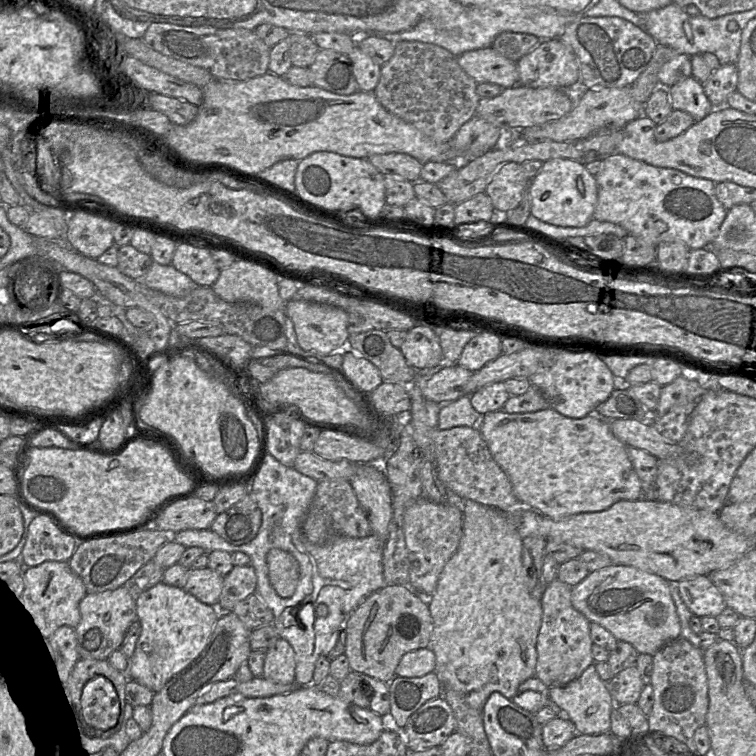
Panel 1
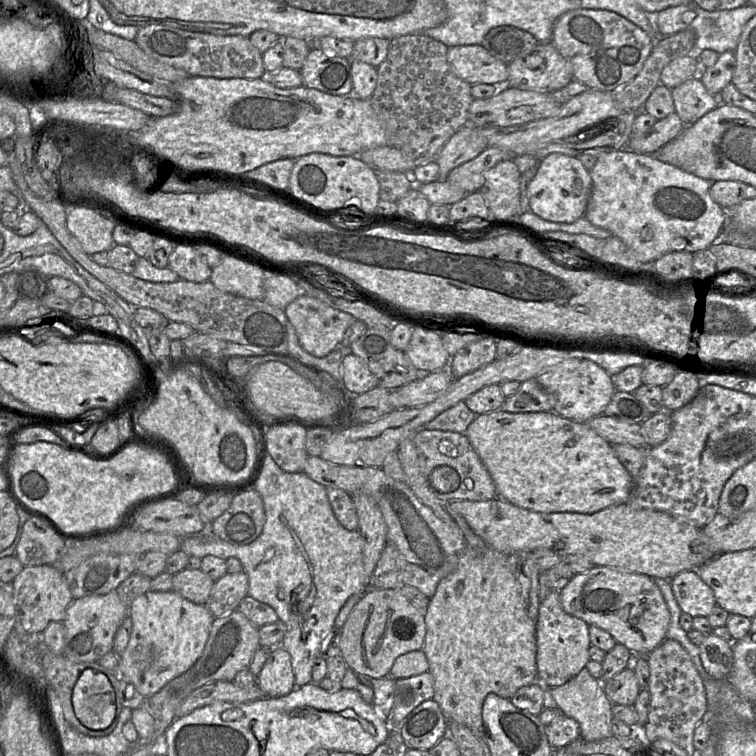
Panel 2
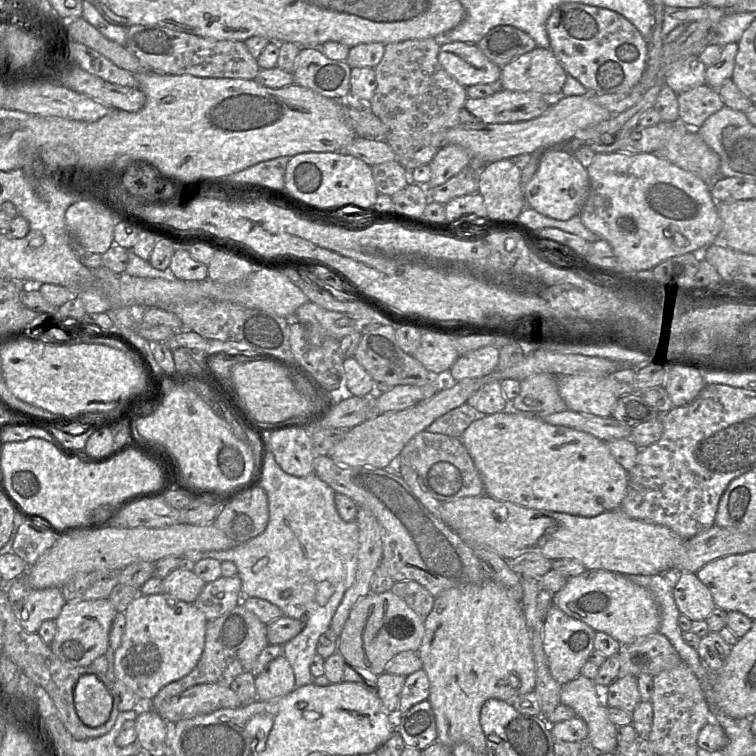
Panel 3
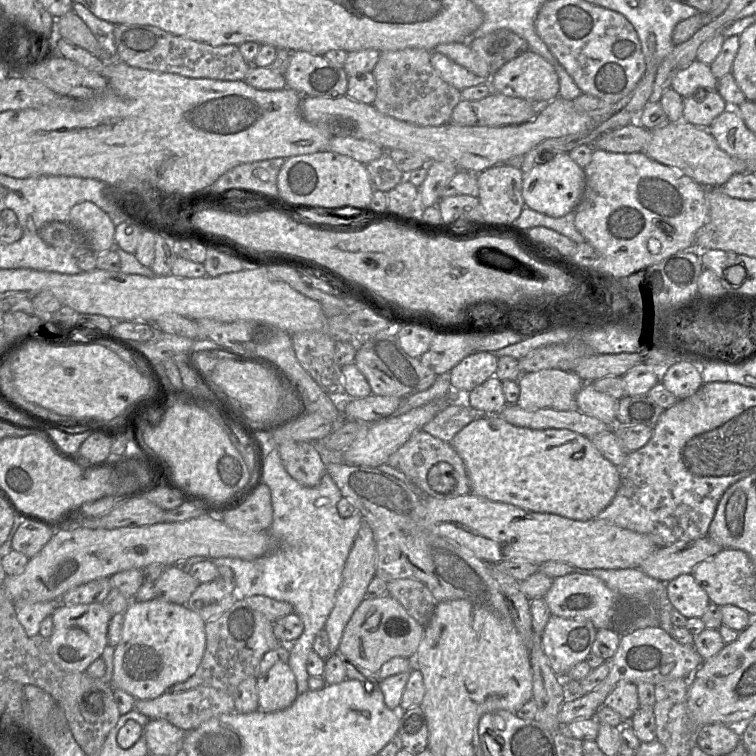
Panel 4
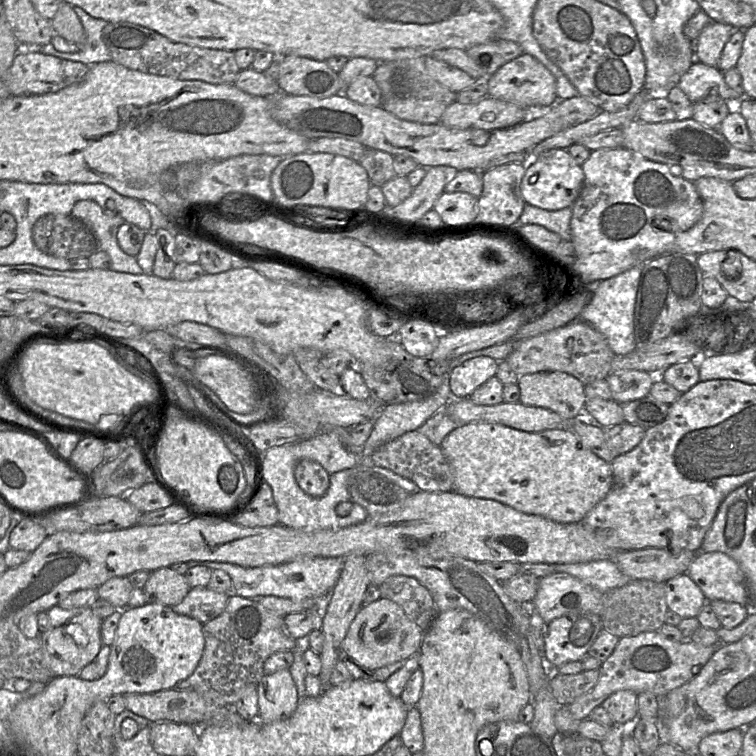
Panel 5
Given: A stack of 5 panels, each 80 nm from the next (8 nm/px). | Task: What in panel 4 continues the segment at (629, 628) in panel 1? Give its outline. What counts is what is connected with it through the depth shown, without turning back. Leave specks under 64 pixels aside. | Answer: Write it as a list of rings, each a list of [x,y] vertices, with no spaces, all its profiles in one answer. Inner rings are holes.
[[[573,572],[556,577],[543,598],[551,615],[575,620],[589,620],[596,629],[613,629],[613,616],[619,596],[593,575]]]

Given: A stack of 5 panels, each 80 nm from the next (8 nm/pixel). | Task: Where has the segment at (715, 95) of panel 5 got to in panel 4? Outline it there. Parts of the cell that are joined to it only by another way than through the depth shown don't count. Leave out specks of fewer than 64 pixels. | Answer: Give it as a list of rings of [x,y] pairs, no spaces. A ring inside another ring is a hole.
[[[695,60],[688,68],[678,72],[671,83],[671,88],[683,98],[693,96],[698,89],[717,90],[718,80],[710,66]]]

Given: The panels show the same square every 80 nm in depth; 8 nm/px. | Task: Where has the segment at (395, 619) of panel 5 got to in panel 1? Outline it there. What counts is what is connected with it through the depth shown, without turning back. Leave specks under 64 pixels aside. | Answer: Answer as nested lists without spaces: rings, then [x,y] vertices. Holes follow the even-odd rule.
[[[386,585],[366,597],[350,614],[345,623],[346,648],[351,671],[365,674],[389,684],[396,676],[401,658],[408,652],[429,648],[433,621],[427,603],[417,598],[410,586]]]

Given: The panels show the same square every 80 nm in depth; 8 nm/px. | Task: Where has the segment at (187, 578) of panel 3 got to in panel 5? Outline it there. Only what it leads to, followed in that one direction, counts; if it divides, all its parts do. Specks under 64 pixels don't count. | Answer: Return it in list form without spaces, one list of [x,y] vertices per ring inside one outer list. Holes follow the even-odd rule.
[[[162,567],[150,572],[149,578],[143,586],[147,603],[170,607],[179,604],[190,589],[185,576],[171,567]]]

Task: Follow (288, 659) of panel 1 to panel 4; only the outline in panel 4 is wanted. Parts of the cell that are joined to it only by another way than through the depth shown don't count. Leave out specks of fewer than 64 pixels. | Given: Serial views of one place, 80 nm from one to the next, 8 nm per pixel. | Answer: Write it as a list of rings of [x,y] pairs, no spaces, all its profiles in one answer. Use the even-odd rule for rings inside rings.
[[[277,662],[256,682],[259,710],[277,712],[290,707],[297,696],[297,683],[288,663]]]

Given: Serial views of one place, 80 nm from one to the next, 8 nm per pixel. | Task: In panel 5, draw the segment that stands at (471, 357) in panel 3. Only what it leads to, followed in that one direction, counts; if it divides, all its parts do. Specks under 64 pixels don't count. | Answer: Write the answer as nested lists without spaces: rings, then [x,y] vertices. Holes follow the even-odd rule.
[[[487,356],[472,358],[449,373],[453,399],[468,398],[477,388],[496,376],[498,361]]]

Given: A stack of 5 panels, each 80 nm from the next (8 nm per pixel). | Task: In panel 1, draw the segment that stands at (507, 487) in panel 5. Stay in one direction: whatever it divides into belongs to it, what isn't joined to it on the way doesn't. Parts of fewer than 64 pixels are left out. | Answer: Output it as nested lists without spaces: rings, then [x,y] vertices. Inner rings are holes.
[[[549,407],[522,414],[489,412],[480,417],[476,428],[494,461],[508,476],[521,505],[561,520],[575,514],[601,512],[621,500],[642,497],[628,446],[612,433],[609,421],[596,414],[572,419]]]

